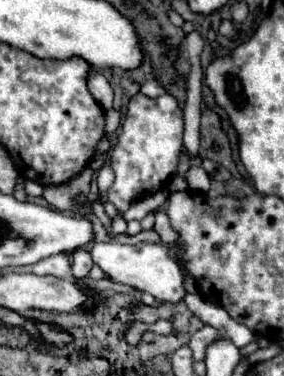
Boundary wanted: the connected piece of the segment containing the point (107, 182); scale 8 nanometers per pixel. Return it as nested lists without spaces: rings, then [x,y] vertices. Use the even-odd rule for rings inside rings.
[[[105,164],[99,174],[97,174],[97,186],[99,186],[99,202],[105,204],[107,202],[107,190],[113,184],[113,170],[109,164]]]

